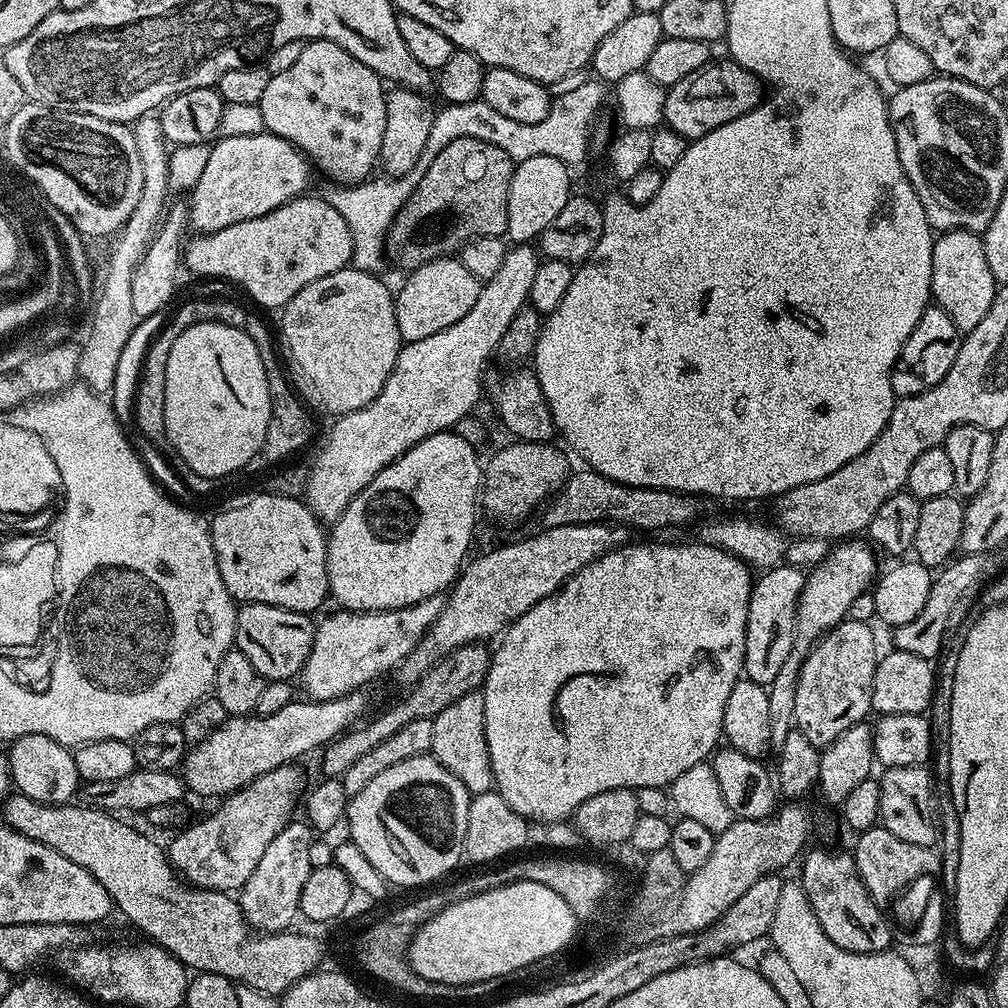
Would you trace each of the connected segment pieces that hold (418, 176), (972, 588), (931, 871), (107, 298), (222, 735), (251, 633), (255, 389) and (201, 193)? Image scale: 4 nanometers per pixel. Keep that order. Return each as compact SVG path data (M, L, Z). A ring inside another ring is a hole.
M409 170L401 176L388 176L384 180L369 178L359 184L354 184L343 189L344 204L342 211L346 218L346 226L350 226L352 239L351 267L370 272L379 273L380 267L385 267L386 253L384 240L388 237L390 226L402 206L418 190L418 182L422 182L422 170Z
M960 554L939 569L930 586L930 598L926 598L926 606L922 606L922 614L918 614L914 622L906 622L901 628L895 629L895 647L899 651L918 654L922 658L935 661L941 655L945 639L949 635L948 623L951 622L952 615L959 610L960 604L974 599L992 575L997 575L996 564L991 558L988 554Z
M882 826L867 828L855 837L856 869L866 886L866 890L884 906L897 894L904 891L908 884L923 876L935 877L940 871L940 854L935 847L914 846L914 842L902 842L902 838L890 834Z
M152 114L142 116L133 123L132 129L135 134L135 145L138 147L139 160L142 162L142 194L139 195L138 203L131 212L130 218L111 239L102 294L94 308L90 332L88 336L86 334L80 348L77 377L93 392L97 388L106 388L108 384L113 384L117 376L117 366L121 360L122 350L138 320L131 305L130 282L133 281L138 262L145 256L148 244L157 231L168 200L166 194L169 195L170 192L168 186L170 152L162 134L159 117Z
M357 690L339 696L333 700L309 700L307 698L293 699L292 703L282 706L278 714L269 716L234 716L225 720L221 728L215 728L205 740L187 749L184 763L182 765L182 775L189 793L197 792L200 796L220 796L227 798L240 788L245 788L254 778L266 774L283 764L290 764L299 761L299 756L304 756L307 752L323 749L332 743L337 736L344 735L357 723L356 720L364 712L368 700L364 697L363 691Z
M241 603L236 609L235 647L250 663L254 670L264 676L265 681L287 680L299 677L304 670L304 663L314 646L316 624L306 612L295 612L289 608L279 608L273 604Z
M206 322L205 324L190 326L186 330L182 330L182 334L178 334L178 338L174 338L174 346L170 350L170 358L166 358L167 443L174 450L178 450L178 454L182 454L182 459L190 465L190 470L194 470L194 474L202 474L205 481L212 482L212 480L218 479L219 476L228 476L231 472L238 471L239 468L245 467L247 469L251 465L253 458L260 453L260 447L264 444L266 430L270 426L271 417L272 403L270 402L270 386L266 382L266 370L262 366L262 358L258 354L258 346L254 346L254 342L246 333L234 326Z
M267 130L258 134L217 139L208 149L206 170L202 170L202 178L198 178L198 182L191 188L192 200L187 201L191 227L196 227L195 231L200 234L217 232L226 226L234 226L234 222L246 222L250 218L270 214L270 210L282 206L287 200L295 200L307 189L304 187L308 184L308 168L310 169L310 161L299 148Z

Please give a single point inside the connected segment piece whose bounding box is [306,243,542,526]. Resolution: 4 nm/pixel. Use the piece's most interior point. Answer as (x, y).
(436, 381)

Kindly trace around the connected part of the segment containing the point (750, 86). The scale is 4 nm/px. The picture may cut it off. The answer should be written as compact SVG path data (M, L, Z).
M727 58L709 62L694 70L694 74L682 78L682 82L667 89L663 123L691 142L714 131L718 126L726 126L726 122L734 122L734 118L742 118L742 114L761 107L765 96L766 88L762 81L735 60Z

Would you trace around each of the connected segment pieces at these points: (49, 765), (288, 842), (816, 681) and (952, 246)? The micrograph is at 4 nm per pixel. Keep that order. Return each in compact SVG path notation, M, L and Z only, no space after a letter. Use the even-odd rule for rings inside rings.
M26 734L11 741L6 755L15 791L39 804L67 804L81 787L78 766L74 766L73 749L54 742L46 734Z
M290 822L278 834L274 834L274 842L266 846L266 854L262 854L258 866L254 866L254 874L246 878L243 888L238 892L238 903L244 919L253 929L261 933L282 932L289 927L289 917L294 907L300 907L302 886L306 886L306 878L310 878L310 846L314 832L307 823Z
M845 618L831 632L826 632L812 647L801 666L795 695L794 714L795 727L804 733L815 748L825 749L833 744L850 726L861 723L867 712L873 711L872 687L874 686L874 670L878 659L876 652L876 636L872 633L873 625L862 621Z
M954 230L941 232L932 242L932 300L935 307L950 314L954 326L961 334L967 334L986 318L986 310L996 297L998 285L986 262L986 250L981 233Z

